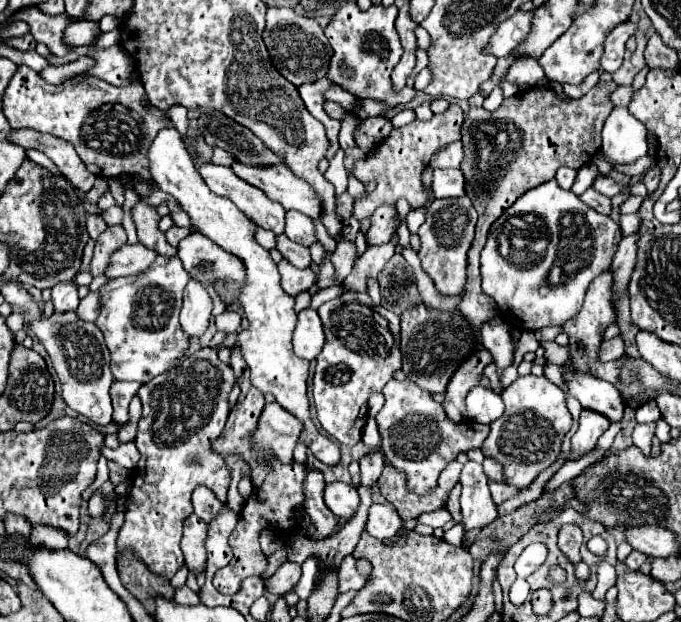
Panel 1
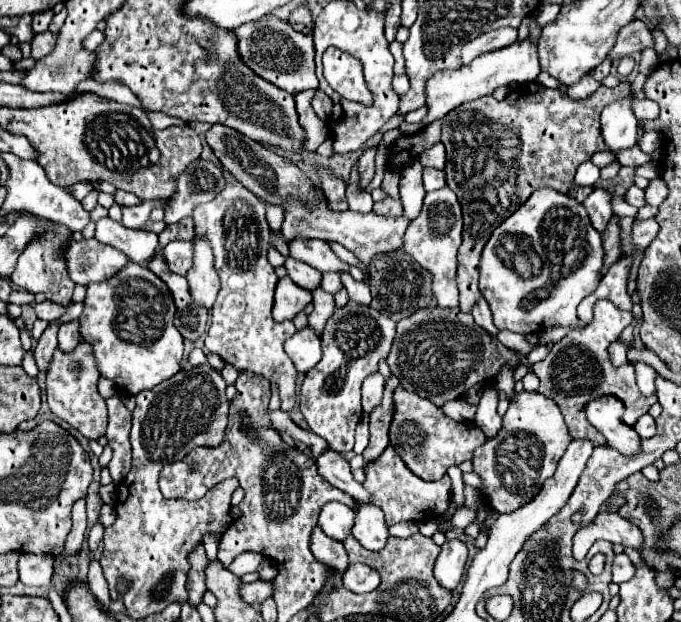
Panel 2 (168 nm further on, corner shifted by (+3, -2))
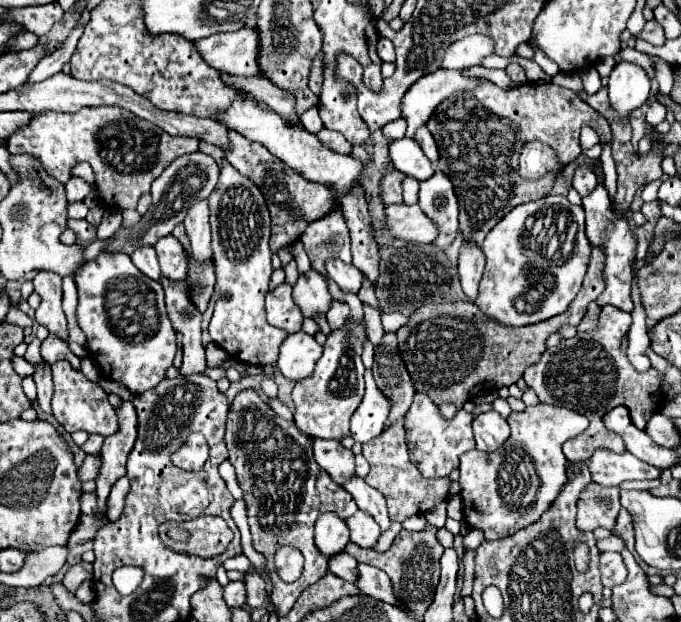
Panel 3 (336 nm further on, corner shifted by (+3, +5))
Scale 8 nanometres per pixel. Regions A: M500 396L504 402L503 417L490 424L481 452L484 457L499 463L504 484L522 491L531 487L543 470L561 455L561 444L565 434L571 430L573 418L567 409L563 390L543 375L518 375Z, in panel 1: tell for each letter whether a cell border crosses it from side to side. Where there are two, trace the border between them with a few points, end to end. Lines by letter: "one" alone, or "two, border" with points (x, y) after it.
A: one

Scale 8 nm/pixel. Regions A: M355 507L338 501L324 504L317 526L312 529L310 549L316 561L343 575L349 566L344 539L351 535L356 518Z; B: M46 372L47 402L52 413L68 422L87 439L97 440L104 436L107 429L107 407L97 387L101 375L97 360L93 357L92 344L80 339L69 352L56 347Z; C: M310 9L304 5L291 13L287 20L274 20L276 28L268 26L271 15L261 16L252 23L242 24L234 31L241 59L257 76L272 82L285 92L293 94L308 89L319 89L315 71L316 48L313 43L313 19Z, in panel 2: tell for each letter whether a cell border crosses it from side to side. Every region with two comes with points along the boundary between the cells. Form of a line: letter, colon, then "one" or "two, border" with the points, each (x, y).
A: two, border (317, 525), (326, 534), (342, 541)
B: one
C: two, border (286, 22), (299, 31), (311, 34)

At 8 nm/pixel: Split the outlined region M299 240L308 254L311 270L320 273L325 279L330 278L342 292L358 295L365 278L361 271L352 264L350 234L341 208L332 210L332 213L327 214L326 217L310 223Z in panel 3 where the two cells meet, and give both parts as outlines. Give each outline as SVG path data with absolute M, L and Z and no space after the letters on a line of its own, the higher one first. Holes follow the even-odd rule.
M341 208L332 210L326 217L310 223L300 236L311 262L311 270L328 279L326 262L340 260L352 264L351 240Z
M334 259L328 260L325 266L327 277L334 281L342 292L358 295L365 278L361 271L354 267L354 264Z

